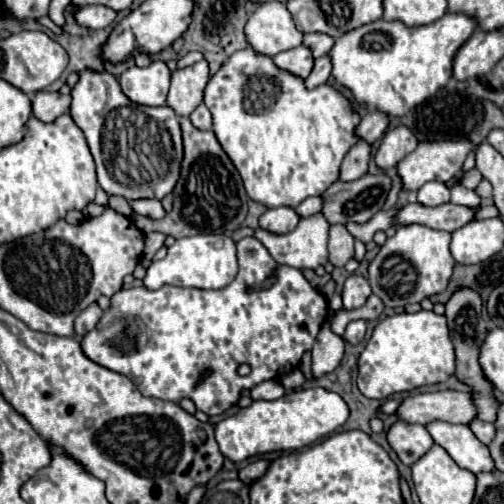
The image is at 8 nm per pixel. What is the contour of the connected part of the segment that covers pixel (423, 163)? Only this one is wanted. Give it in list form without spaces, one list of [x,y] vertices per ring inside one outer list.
[[[471,140],[421,142],[411,154],[407,154],[397,164],[405,190],[419,190],[429,180],[451,180],[459,174],[471,150]]]

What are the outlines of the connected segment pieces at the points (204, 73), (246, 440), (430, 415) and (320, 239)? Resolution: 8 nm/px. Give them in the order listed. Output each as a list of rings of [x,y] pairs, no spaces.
[[[207,60],[175,70],[171,76],[171,90],[167,96],[167,104],[179,116],[189,116],[203,102],[203,92],[209,78],[211,76]]]
[[[317,386],[309,390],[287,392],[283,398],[271,402],[257,400],[249,408],[241,408],[237,414],[221,420],[215,426],[215,438],[223,456],[227,456],[231,462],[241,462],[257,454],[311,446],[317,440],[333,434],[347,422],[347,418],[349,406],[345,404],[345,400],[339,394]]]
[[[437,390],[437,392],[413,392],[397,410],[399,418],[413,424],[427,424],[443,420],[451,424],[469,424],[477,416],[477,406],[471,392]]]
[[[321,212],[301,218],[297,228],[293,232],[287,234],[273,234],[267,232],[263,228],[255,230],[255,238],[269,250],[269,254],[273,256],[273,260],[277,264],[285,264],[285,266],[293,266],[293,268],[311,268],[315,270],[317,266],[323,266],[327,262],[327,234],[329,234],[329,222],[325,220],[325,216]]]

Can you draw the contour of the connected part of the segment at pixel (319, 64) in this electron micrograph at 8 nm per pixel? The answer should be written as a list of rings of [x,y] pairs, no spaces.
[[[325,54],[315,60],[313,72],[305,78],[305,86],[315,88],[319,84],[325,84],[329,78],[331,78],[331,58],[329,58],[329,54]]]

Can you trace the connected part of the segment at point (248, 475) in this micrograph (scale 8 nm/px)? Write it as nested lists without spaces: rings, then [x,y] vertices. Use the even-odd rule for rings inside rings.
[[[255,460],[255,462],[251,462],[251,464],[247,464],[245,468],[239,470],[239,478],[241,478],[245,484],[251,484],[253,480],[257,480],[257,478],[261,478],[261,476],[265,474],[267,466],[269,466],[267,460]]]

